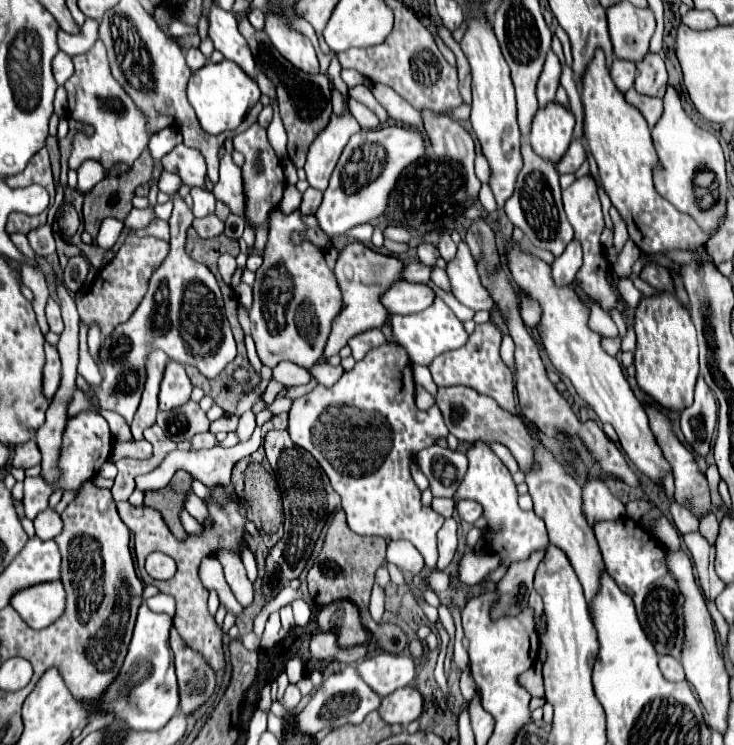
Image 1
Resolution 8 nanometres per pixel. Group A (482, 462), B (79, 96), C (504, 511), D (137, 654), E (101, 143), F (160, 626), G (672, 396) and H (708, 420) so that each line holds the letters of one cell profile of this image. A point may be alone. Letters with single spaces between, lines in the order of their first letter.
A C
B E
D F
G
H

